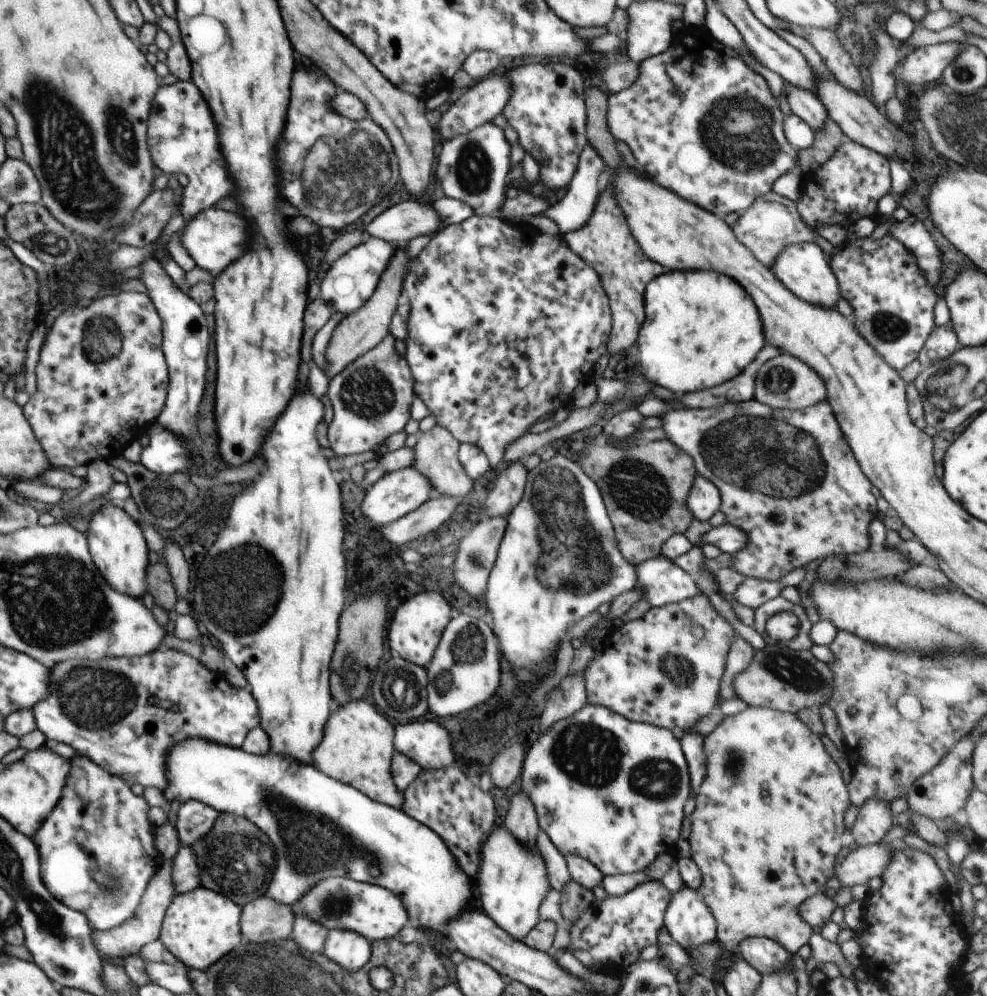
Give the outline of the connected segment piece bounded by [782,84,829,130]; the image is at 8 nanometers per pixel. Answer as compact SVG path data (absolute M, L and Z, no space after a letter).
M784 84L783 90L793 115L802 118L813 130L824 128L828 112L814 93L792 84Z

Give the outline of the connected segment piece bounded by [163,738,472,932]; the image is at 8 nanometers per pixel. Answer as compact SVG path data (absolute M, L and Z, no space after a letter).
M188 738L168 750L166 780L168 786L163 796L168 802L198 800L212 806L219 814L248 818L266 832L272 846L278 848L275 872L266 896L278 904L292 907L320 880L347 877L390 890L402 900L408 917L418 922L418 928L442 932L448 920L462 914L466 902L472 898L471 878L456 864L456 858L436 832L410 818L401 809L375 802L356 788L338 782L312 764L298 762L292 756L271 751L266 755L248 755L202 738Z

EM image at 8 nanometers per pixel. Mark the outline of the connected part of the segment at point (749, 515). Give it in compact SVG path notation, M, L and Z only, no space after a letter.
M826 399L822 400L820 404L796 410L774 409L766 404L760 404L756 400L752 400L752 402L744 400L744 402L738 402L738 404L726 404L726 406L704 407L700 409L684 407L680 410L674 410L671 408L666 414L661 414L660 419L662 421L662 428L666 433L666 439L670 440L674 446L678 446L682 452L686 452L694 460L694 468L696 468L697 474L702 478L706 478L708 482L712 482L718 488L721 498L719 511L724 514L726 523L740 528L742 532L746 532L746 536L748 536L746 548L732 553L734 558L730 562L732 564L730 568L736 570L739 574L760 580L778 582L779 579L782 580L788 573L804 568L806 565L814 562L814 560L823 560L826 557L842 554L860 554L860 552L866 552L866 550L871 548L869 528L872 520L879 516L877 501L874 494L872 494L873 485L860 469Z

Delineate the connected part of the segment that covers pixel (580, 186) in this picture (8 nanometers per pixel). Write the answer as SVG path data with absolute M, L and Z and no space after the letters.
M588 144L580 154L576 173L568 184L564 198L553 206L548 217L556 222L562 236L582 228L592 216L598 202L598 182L606 164Z

